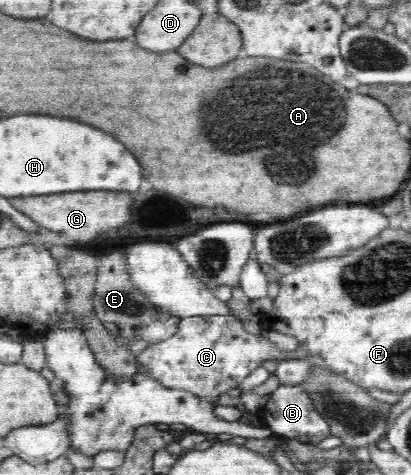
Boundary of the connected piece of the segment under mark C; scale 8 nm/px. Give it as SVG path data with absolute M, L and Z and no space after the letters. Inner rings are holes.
M231 316L189 317L184 318L177 326L176 334L168 339L161 339L158 344L146 346L136 357L142 365L138 372L142 376L153 378L164 388L184 390L199 396L213 406L223 392L238 388L240 382L256 368L260 368L266 360L302 360L309 352L297 348L284 352L263 338L246 332L242 322Z

